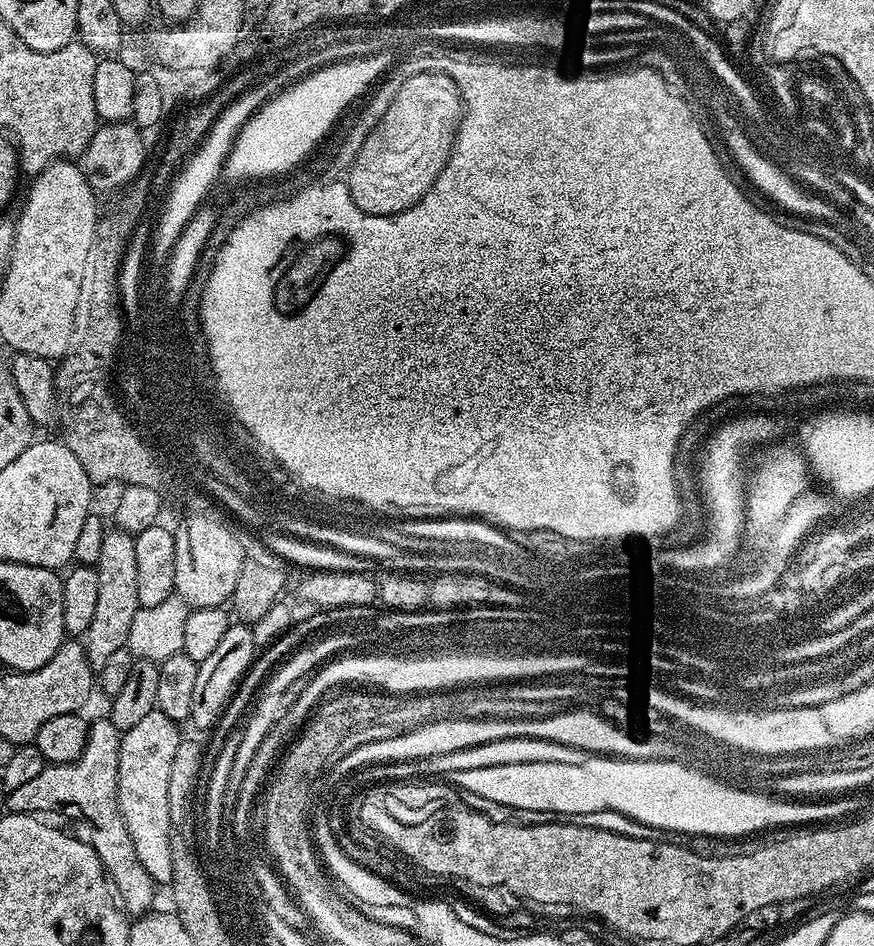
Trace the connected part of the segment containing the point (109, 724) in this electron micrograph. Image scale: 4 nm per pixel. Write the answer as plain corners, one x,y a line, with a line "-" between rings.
107,718
92,720
88,729
88,745
74,762
69,764
48,764
31,782
18,786
18,790
7,793
7,811
12,814
44,814
40,812
61,812
68,820
73,820
80,829
79,835
93,850
122,905
123,911
129,917
140,918
153,907
152,899
156,896
158,885
146,874
142,862
138,862
138,853
134,850
134,842
130,842
130,830
126,830
126,822
118,806
118,754
120,753
121,732
114,722

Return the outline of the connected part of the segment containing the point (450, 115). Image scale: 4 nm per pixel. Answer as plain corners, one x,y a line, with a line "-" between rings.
422,70
416,80
412,80
412,84
398,90
395,102
396,104
392,104
392,111
388,112
388,116
384,116
384,124
378,124
376,132
370,131
372,140
364,144
364,152
360,152
356,168
352,168
346,175
354,206
371,216
396,216
418,203
426,194
426,190
434,186
438,174
442,174
460,127
460,92
456,83
445,72

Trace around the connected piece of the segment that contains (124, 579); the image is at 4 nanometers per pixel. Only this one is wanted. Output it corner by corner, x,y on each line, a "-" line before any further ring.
105,531
94,567
98,574
98,602
94,619
84,631
82,643
90,666
98,670
117,650
126,647
134,614
141,608
138,602
138,565
134,554
133,533

